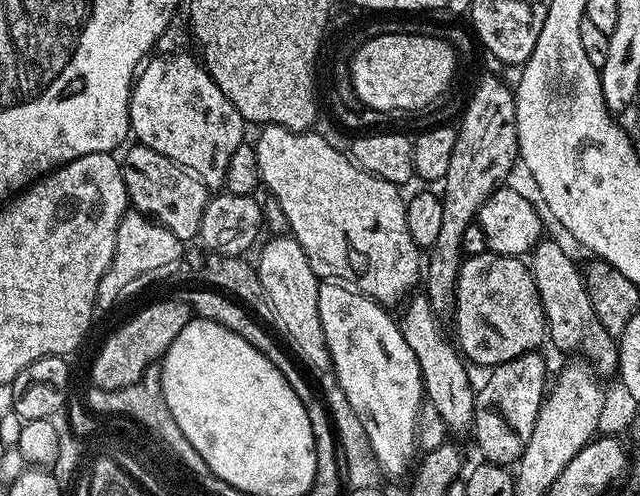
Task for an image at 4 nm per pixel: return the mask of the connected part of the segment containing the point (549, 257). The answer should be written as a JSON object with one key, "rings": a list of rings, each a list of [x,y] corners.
{"rings":[[[541,240],[530,254],[530,268],[534,287],[540,296],[544,308],[544,318],[548,324],[549,342],[553,341],[558,348],[568,355],[579,355],[592,366],[601,378],[615,378],[620,364],[618,363],[617,338],[611,337],[598,323],[592,306],[592,297],[588,293],[588,283],[582,269],[568,258],[568,253],[556,241]]]}

